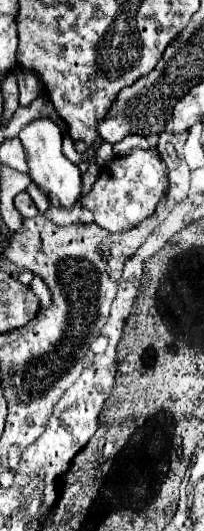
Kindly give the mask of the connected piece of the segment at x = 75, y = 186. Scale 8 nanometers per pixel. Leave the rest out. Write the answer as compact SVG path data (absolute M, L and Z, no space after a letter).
M40 118L22 128L20 140L24 144L26 158L28 158L28 174L32 182L38 186L38 190L46 196L54 194L60 200L60 206L72 208L82 196L82 174L80 174L80 168L62 154L60 128L50 118Z

